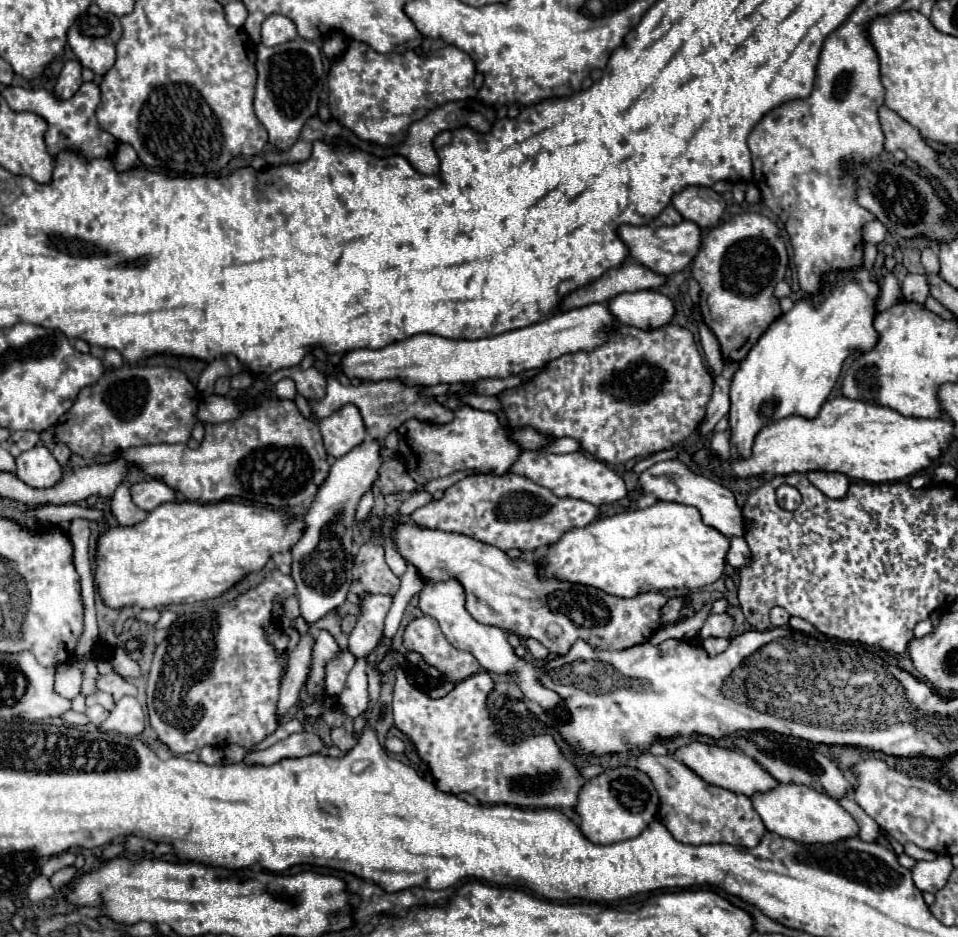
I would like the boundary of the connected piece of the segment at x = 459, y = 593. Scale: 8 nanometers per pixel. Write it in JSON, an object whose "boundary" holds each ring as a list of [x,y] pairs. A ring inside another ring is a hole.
{"boundary":[[[450,579],[446,583],[424,583],[424,589],[420,591],[420,609],[422,609],[422,613],[426,613],[426,615],[430,615],[438,621],[438,625],[440,625],[444,637],[448,639],[448,643],[452,643],[456,649],[472,653],[478,659],[478,663],[482,665],[482,669],[496,671],[496,673],[514,673],[516,679],[518,679],[518,685],[524,693],[524,699],[534,701],[544,711],[556,713],[558,717],[562,717],[562,713],[558,711],[560,697],[554,691],[544,689],[538,683],[536,669],[528,661],[514,655],[514,649],[508,643],[506,633],[498,627],[490,627],[490,625],[482,625],[482,623],[474,621],[470,617],[470,613],[466,613],[466,609],[464,609],[464,589],[458,581]]]}

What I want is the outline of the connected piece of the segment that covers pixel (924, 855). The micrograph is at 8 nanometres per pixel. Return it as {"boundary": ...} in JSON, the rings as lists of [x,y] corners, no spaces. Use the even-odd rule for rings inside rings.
{"boundary":[[[907,843],[904,845],[904,852],[912,857],[913,859],[919,860],[925,860],[925,861],[932,861],[937,857],[937,854],[935,854],[932,851],[923,850],[913,843]]]}

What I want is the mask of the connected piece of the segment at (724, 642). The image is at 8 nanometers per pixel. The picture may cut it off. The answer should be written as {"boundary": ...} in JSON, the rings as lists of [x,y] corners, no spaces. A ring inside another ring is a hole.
{"boundary":[[[709,637],[702,641],[701,646],[704,647],[707,653],[713,657],[714,655],[724,652],[729,643],[730,641],[724,638]]]}

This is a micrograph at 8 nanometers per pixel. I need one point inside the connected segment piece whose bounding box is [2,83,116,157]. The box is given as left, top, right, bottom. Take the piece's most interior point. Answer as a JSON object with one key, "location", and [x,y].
{"location":[72,122]}

